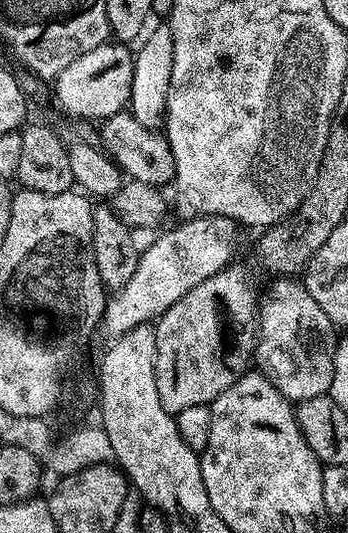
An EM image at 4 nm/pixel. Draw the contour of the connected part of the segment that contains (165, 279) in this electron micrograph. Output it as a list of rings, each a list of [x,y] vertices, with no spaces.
[[[198,215],[177,224],[169,231],[161,230],[155,236],[157,239],[141,250],[134,277],[130,277],[122,289],[107,296],[102,331],[109,335],[109,340],[118,340],[130,333],[130,329],[159,319],[178,297],[186,297],[194,285],[202,285],[206,277],[214,277],[214,273],[237,258],[236,242],[240,239],[241,228],[236,220],[221,215]]]

